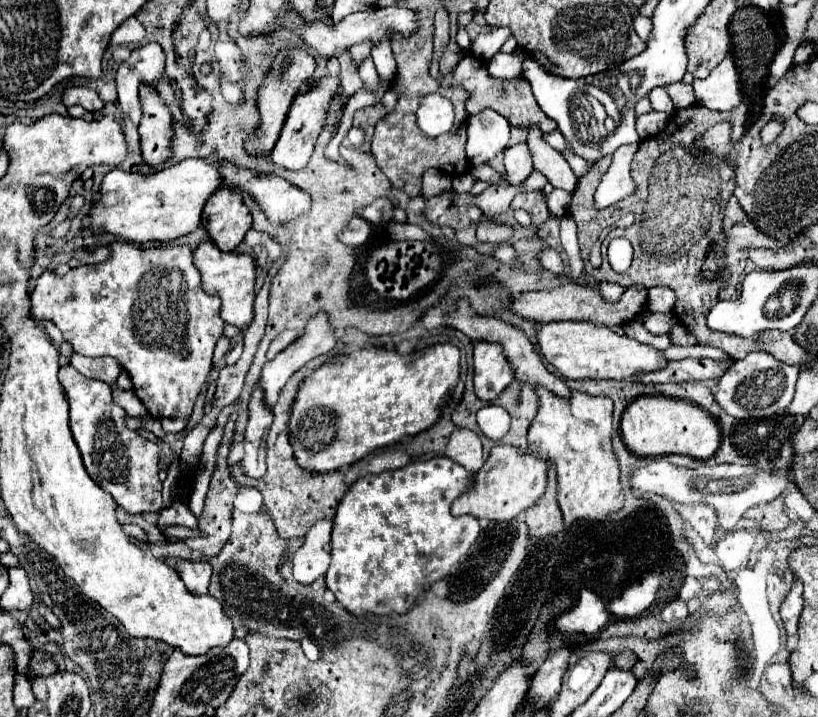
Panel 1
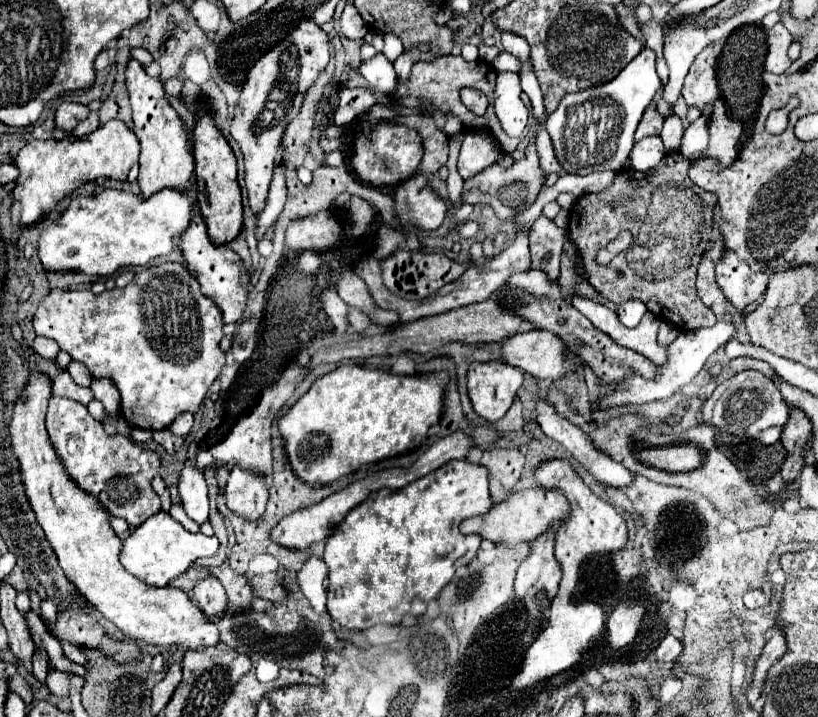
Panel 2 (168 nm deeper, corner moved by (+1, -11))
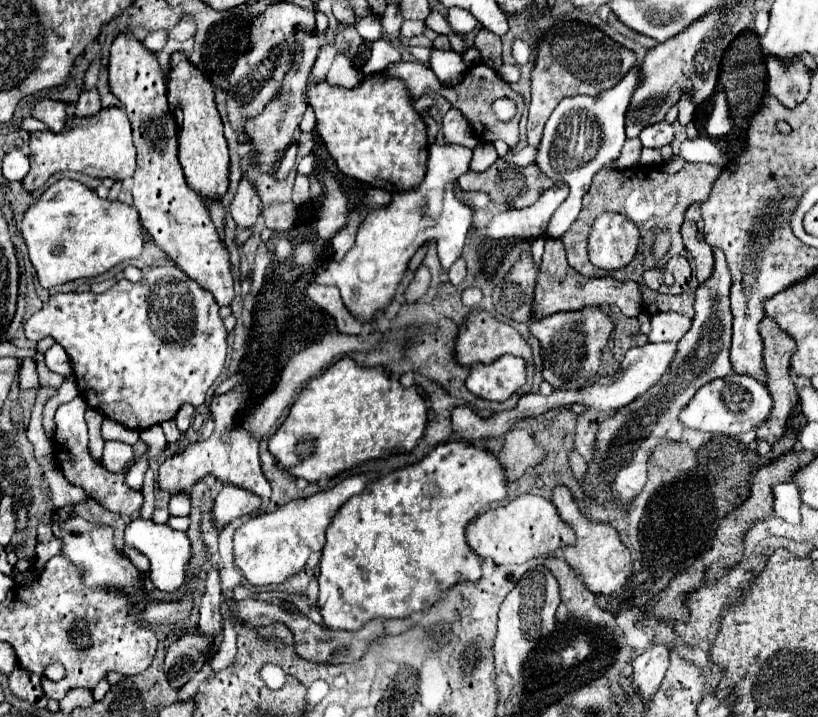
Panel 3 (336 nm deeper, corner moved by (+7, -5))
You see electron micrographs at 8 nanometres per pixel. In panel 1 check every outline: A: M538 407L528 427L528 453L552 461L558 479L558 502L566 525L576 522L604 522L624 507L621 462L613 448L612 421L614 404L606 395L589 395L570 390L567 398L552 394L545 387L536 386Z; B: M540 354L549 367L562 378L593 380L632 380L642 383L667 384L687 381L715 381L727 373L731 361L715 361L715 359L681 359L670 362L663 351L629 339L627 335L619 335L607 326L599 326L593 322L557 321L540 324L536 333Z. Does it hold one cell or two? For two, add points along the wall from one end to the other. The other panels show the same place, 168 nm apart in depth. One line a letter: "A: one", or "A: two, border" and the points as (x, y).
A: one
B: two, border (670, 362), (662, 368), (637, 373), (632, 379)

